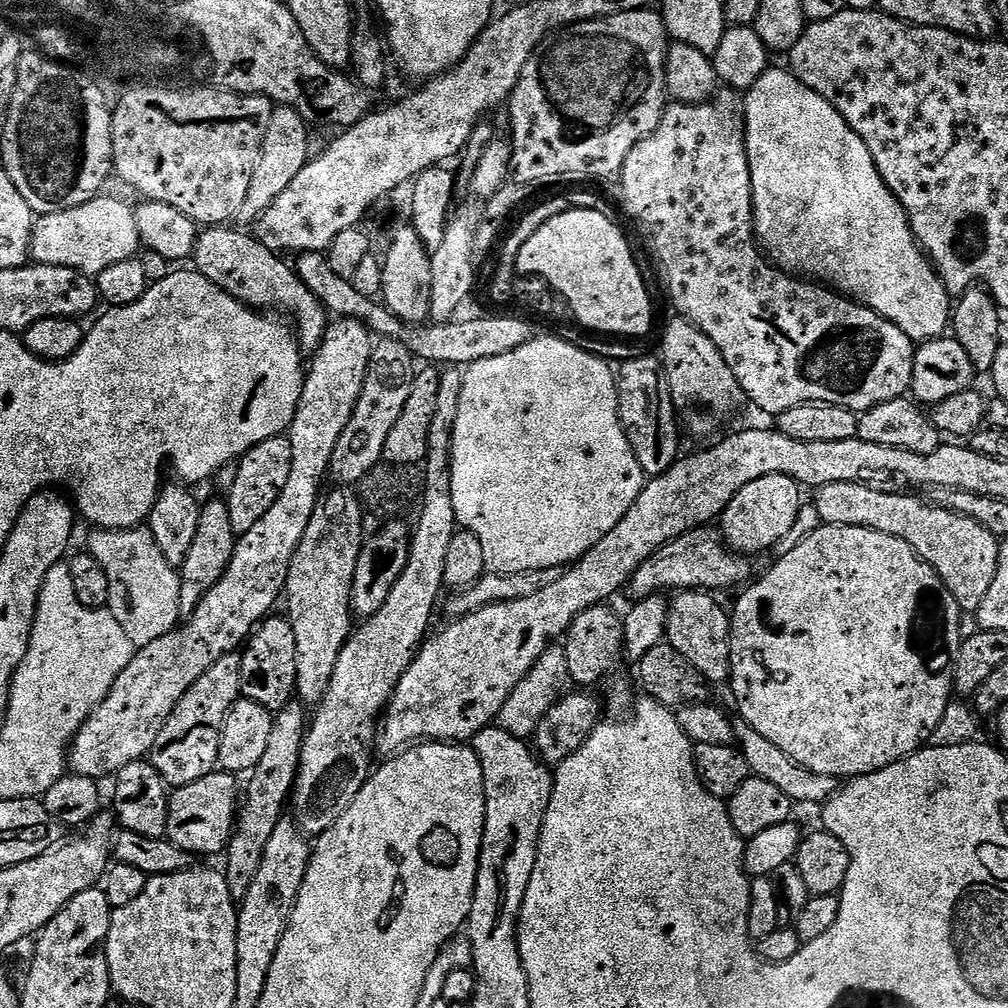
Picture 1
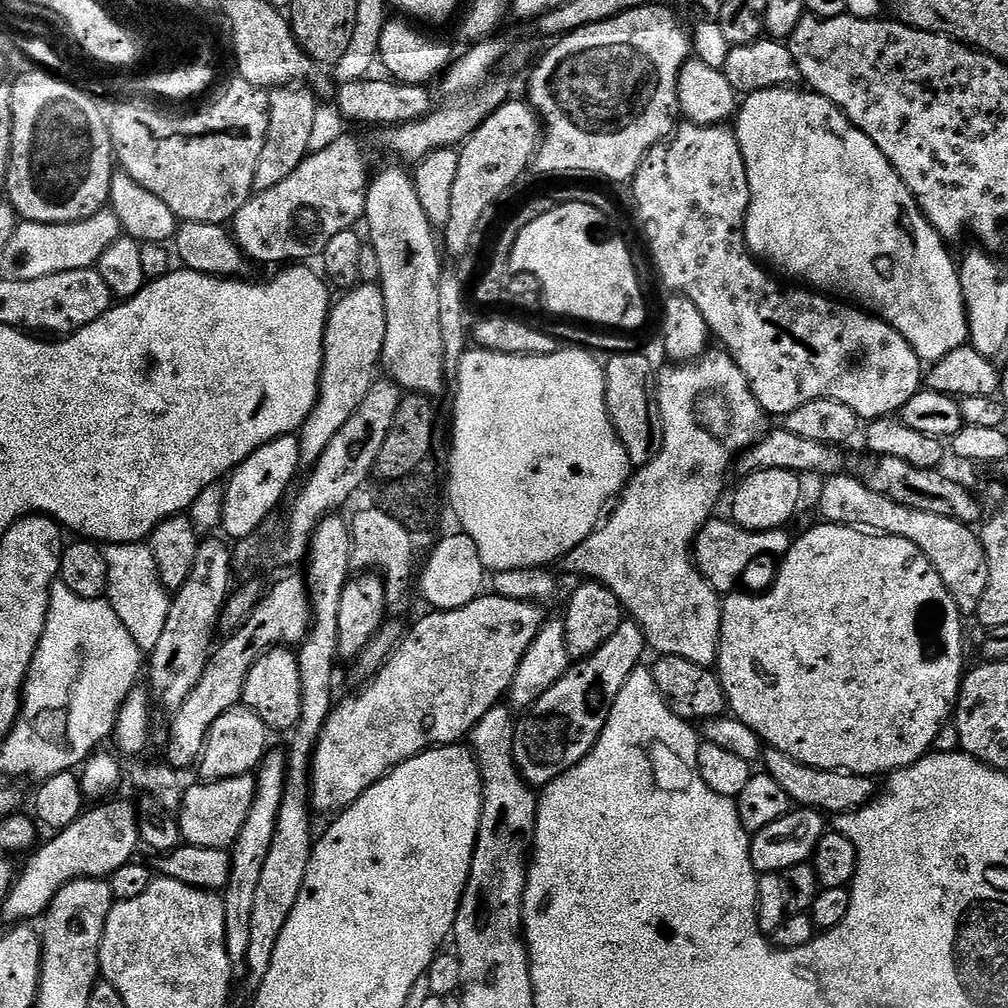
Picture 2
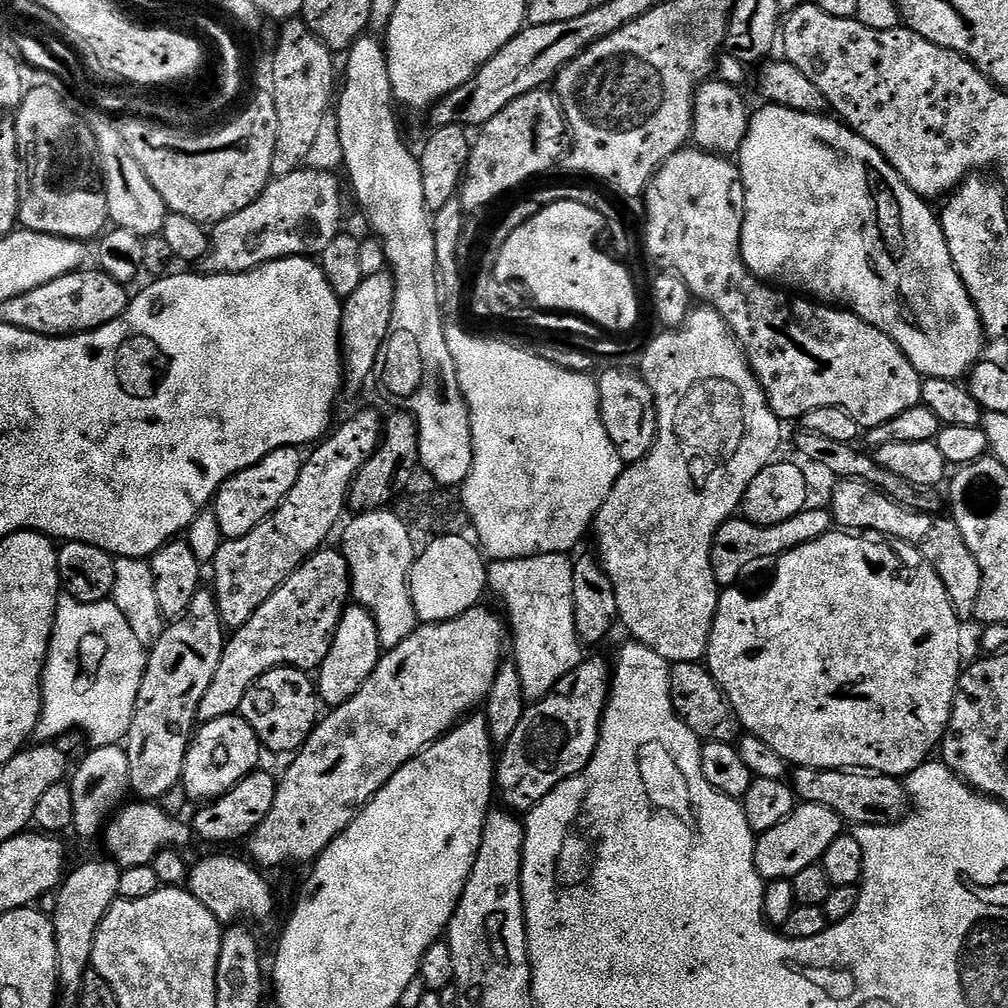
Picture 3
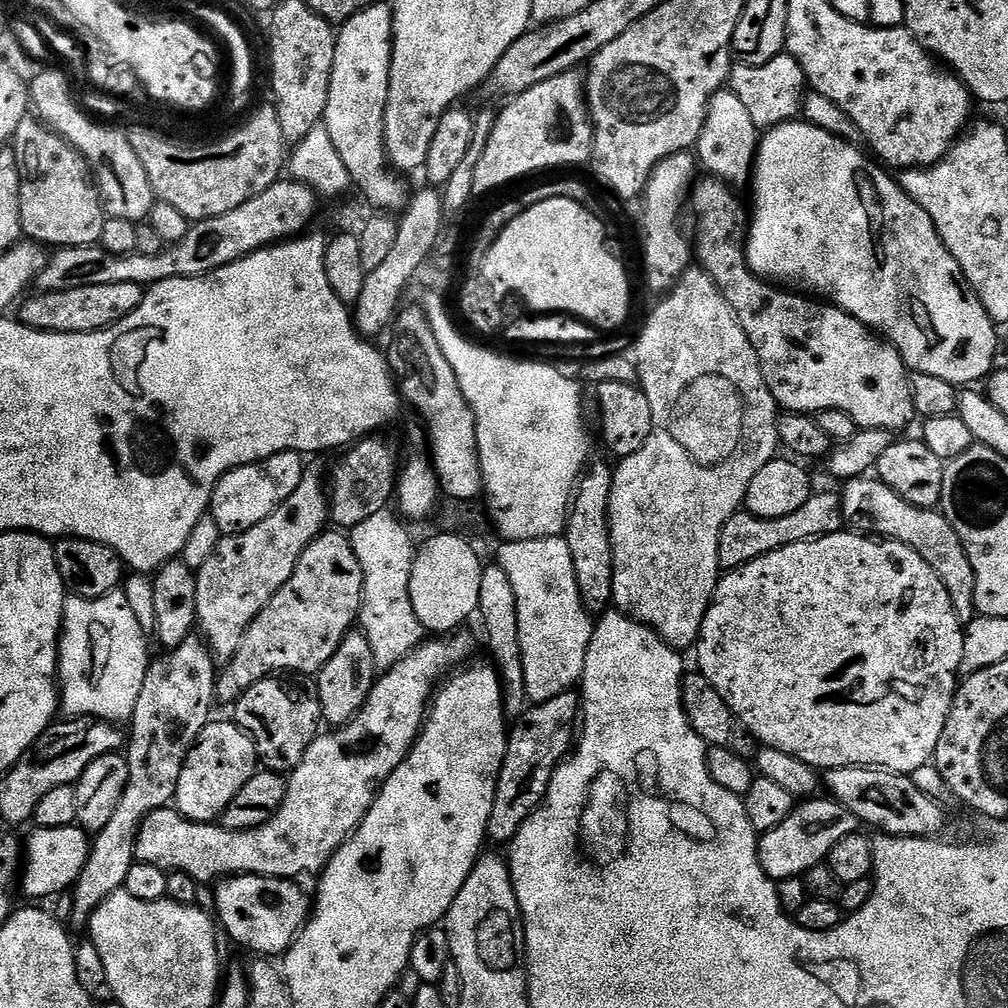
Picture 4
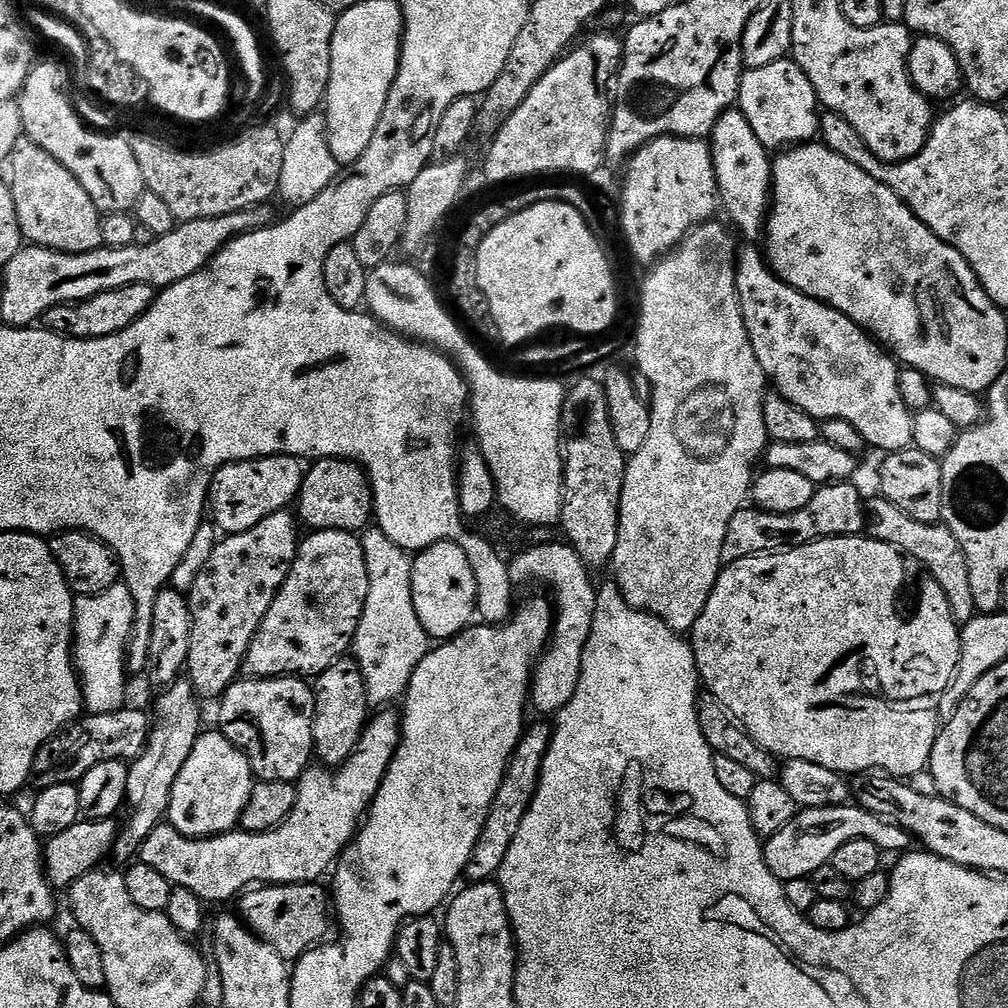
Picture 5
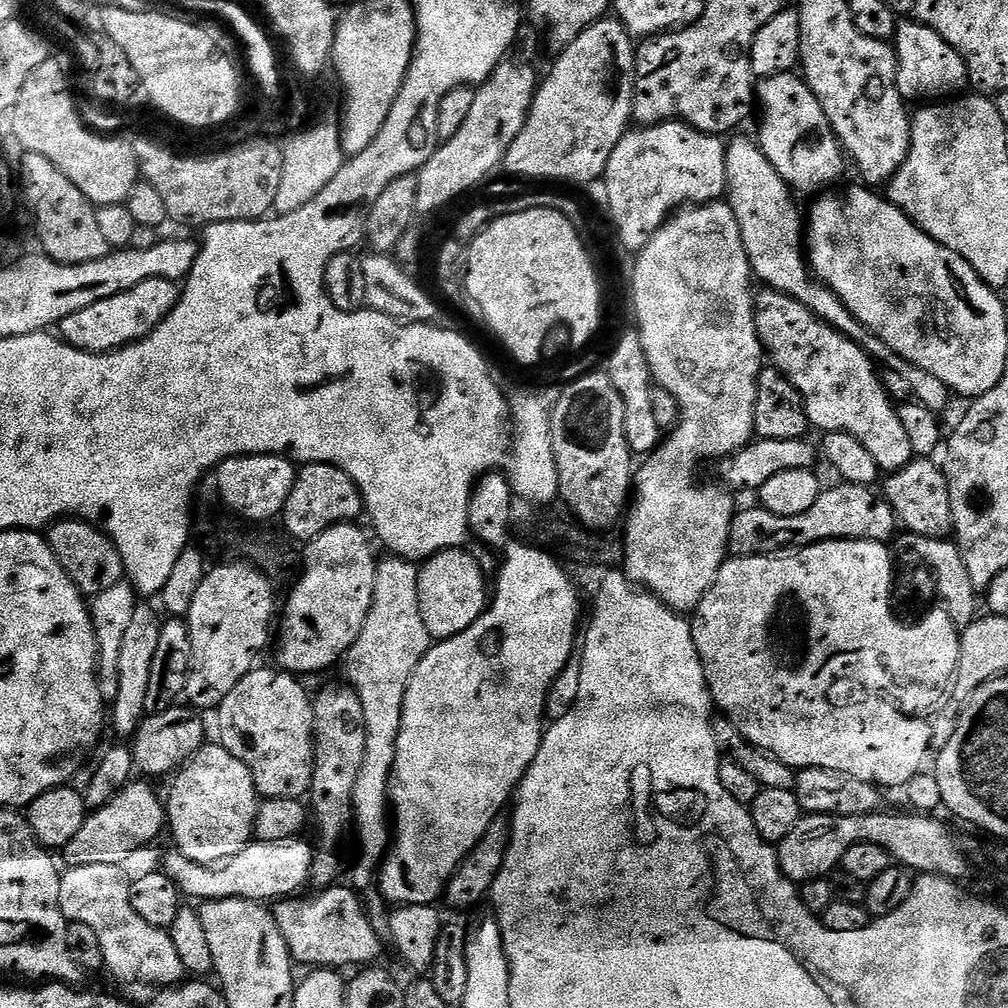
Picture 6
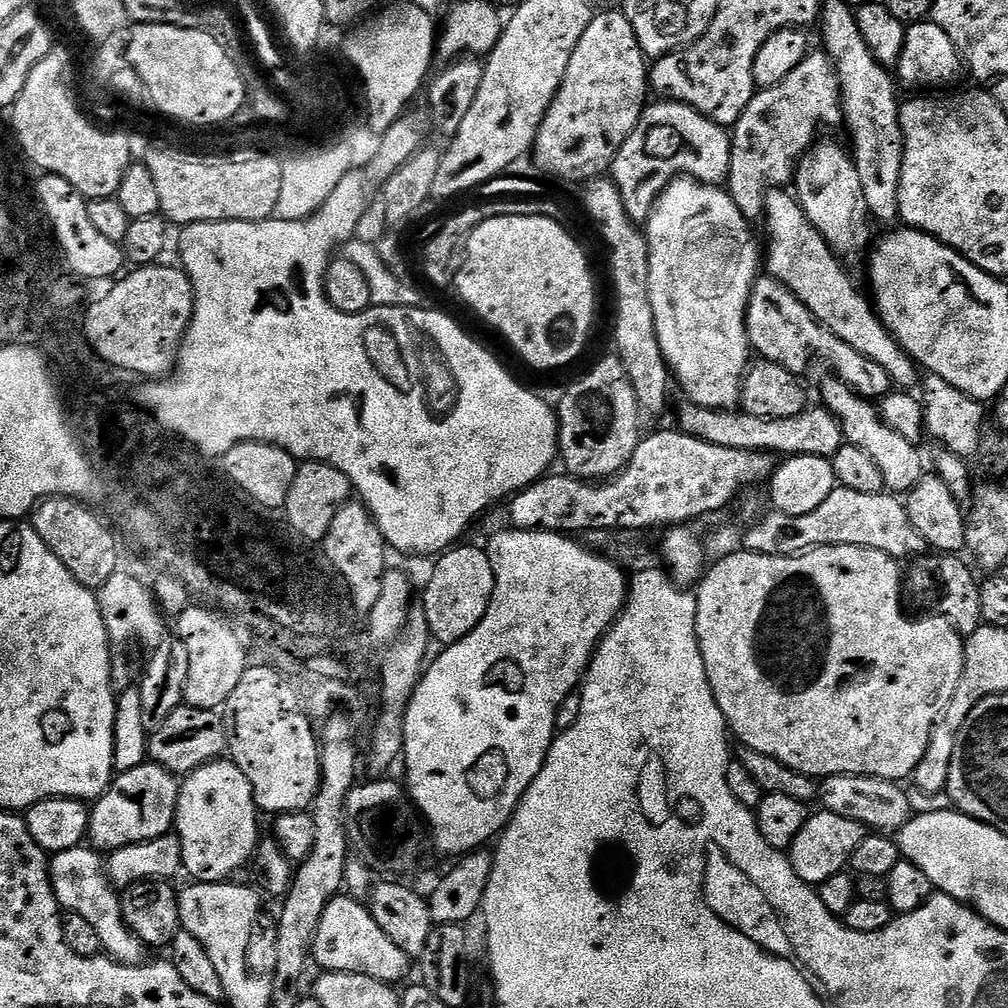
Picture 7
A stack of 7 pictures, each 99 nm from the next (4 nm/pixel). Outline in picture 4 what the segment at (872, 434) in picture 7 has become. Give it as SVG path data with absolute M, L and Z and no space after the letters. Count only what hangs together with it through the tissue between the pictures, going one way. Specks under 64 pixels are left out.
M715 178L697 179L690 193L690 208L696 215L694 256L699 267L710 274L718 290L736 311L746 338L754 346L768 383L768 389L777 405L788 412L815 414L833 408L854 418L857 429L881 428L893 434L917 419L910 394L910 369L898 350L872 329L858 322L849 312L844 312L828 302L817 302L804 294L773 286L756 276L748 266L746 237L750 223L746 204L735 196L733 189Z

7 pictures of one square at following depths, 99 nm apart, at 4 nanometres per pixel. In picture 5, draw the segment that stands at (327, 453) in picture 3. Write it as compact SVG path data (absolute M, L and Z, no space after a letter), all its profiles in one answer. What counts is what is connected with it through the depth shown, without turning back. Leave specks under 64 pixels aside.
M288 510L275 512L248 532L225 535L191 588L188 604L192 607L192 645L186 674L201 697L223 697L224 691L236 683L244 667L244 656L250 650L250 642L254 642L258 626L266 618L274 598L290 574L302 539L301 521L290 513Z

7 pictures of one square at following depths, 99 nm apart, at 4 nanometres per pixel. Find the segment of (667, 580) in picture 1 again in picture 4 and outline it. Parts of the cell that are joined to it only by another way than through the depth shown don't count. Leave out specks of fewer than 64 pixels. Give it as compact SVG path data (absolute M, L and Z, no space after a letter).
M817 491L806 502L806 506L802 506L802 510L794 510L794 514L786 514L786 518L767 520L741 510L728 519L726 526L722 526L722 538L718 542L720 566L721 569L731 570L779 548L807 540L817 540L819 536L829 536L844 527L844 510L835 491L833 493Z

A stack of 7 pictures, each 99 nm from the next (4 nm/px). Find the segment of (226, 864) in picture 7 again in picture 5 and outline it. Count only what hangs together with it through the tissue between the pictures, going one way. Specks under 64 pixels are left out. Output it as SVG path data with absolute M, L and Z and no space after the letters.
M201 731L194 750L190 750L190 758L186 758L186 766L182 766L182 774L178 774L178 782L174 782L167 823L195 840L233 831L246 810L246 802L250 802L253 787L247 754L224 737L223 732Z

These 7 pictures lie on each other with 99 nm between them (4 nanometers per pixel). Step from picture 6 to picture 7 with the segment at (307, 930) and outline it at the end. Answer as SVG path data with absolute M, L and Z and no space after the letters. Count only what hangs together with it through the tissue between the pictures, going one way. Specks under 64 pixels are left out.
M347 895L336 896L326 910L322 910L316 937L312 939L311 955L315 963L317 960L325 972L353 972L383 984L399 985L399 980L408 972L410 957L386 938L382 926L374 922L371 911L365 905L363 908L359 899Z

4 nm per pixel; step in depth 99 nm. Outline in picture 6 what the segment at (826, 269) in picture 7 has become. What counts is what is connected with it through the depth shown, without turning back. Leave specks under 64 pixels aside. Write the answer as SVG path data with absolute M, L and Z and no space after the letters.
M739 136L732 138L737 140L729 139L726 144L726 202L738 218L738 228L742 230L742 246L746 246L753 277L757 281L762 280L763 285L776 292L802 302L802 306L806 306L817 318L825 320L831 328L837 328L843 336L849 336L863 346L873 361L879 362L884 368L898 370L898 374L904 375L906 382L910 382L911 399L915 403L926 406L937 414L944 414L948 408L948 396L950 397L946 382L894 354L894 350L890 350L886 342L871 335L862 326L862 322L858 322L858 318L854 318L854 314L846 310L842 301L825 284L813 277L806 255L806 224L802 219L802 212L800 216L799 210L792 205L793 193L778 174L778 170L770 166L759 143L755 139L747 140L746 137Z

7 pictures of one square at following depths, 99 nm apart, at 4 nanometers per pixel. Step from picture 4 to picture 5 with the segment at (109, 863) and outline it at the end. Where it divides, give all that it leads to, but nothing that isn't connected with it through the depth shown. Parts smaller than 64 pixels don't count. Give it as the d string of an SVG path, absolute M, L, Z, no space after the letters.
M181 678L173 682L170 687L163 689L156 700L156 716L152 725L152 730L148 734L148 745L144 747L144 753L138 759L131 761L128 770L128 798L127 803L132 804L132 813L128 816L128 821L122 824L116 838L114 849L115 859L128 860L132 862L139 857L140 849L143 848L146 838L159 826L168 815L170 798L174 790L174 782L178 782L178 774L182 774L182 766L186 766L186 758L190 758L190 750L194 750L194 742L198 742L202 731L200 725L200 703L201 697L198 695L192 682L188 678Z

